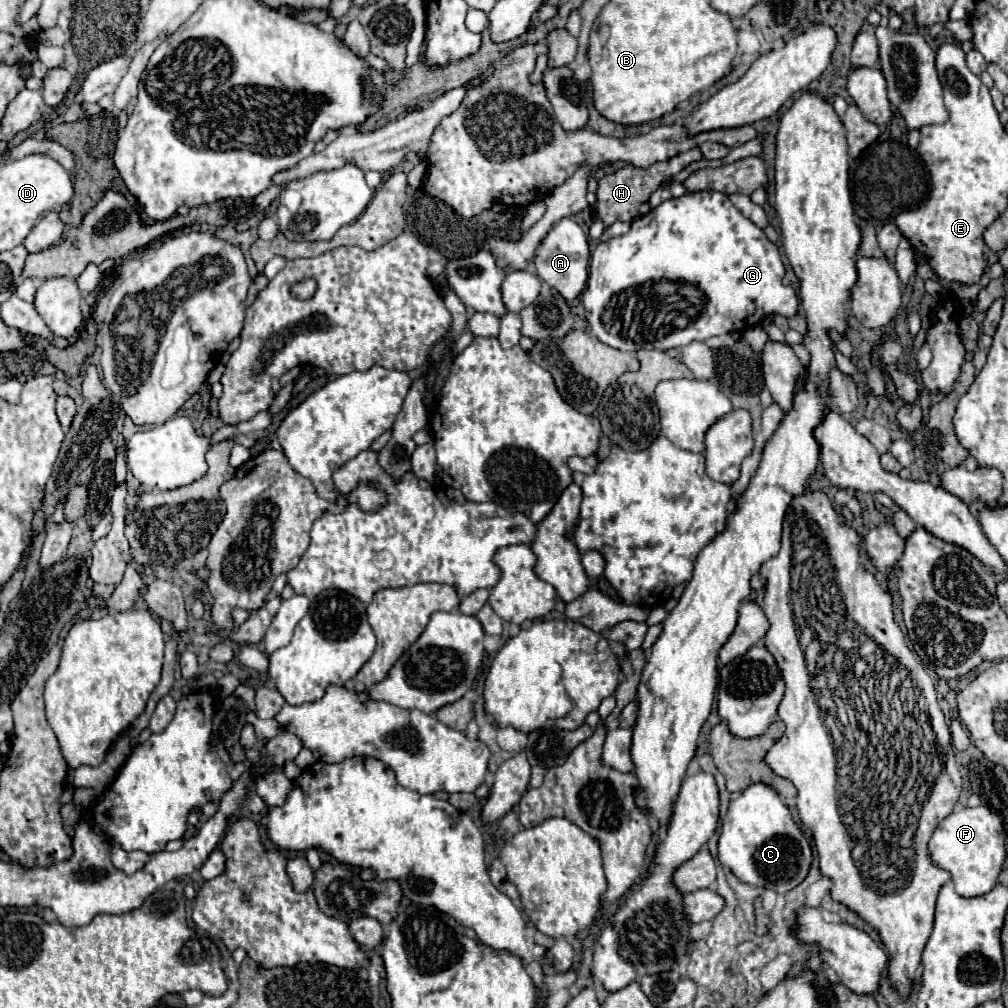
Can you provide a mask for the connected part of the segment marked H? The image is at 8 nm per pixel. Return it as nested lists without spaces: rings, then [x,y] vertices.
[[[698,147],[686,151],[686,153],[678,153],[666,161],[654,163],[646,169],[634,167],[634,165],[624,165],[618,171],[610,171],[606,173],[602,179],[598,179],[598,203],[592,207],[594,215],[598,219],[602,219],[606,225],[612,225],[614,221],[632,221],[634,215],[638,215],[638,207],[642,203],[648,201],[648,197],[662,185],[662,181],[666,181],[668,177],[674,177],[676,173],[680,173],[684,167],[688,167],[694,161],[702,159],[702,151]]]

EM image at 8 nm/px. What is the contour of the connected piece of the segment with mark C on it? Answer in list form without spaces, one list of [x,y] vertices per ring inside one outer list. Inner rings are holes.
[[[754,783],[730,801],[722,821],[718,859],[742,883],[788,893],[806,879],[812,865],[812,847],[780,795],[766,783]]]

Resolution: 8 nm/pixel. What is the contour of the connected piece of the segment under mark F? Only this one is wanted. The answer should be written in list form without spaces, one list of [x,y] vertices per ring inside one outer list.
[[[964,807],[950,813],[934,831],[928,851],[934,863],[950,871],[956,893],[962,897],[980,897],[998,883],[1006,858],[1006,833],[1002,819],[988,807]]]

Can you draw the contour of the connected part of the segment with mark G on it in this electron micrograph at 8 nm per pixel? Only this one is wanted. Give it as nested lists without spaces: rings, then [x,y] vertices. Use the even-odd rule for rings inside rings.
[[[696,191],[660,203],[660,207],[634,219],[626,235],[600,243],[592,253],[590,277],[580,299],[588,325],[602,343],[632,353],[644,347],[666,351],[714,335],[742,333],[770,315],[784,315],[786,319],[796,315],[798,297],[792,287],[782,285],[784,273],[778,247],[724,193]]]

